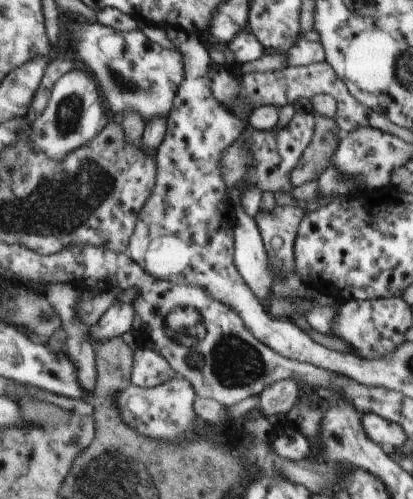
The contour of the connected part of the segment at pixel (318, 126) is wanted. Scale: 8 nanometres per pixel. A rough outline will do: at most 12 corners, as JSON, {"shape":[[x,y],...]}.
{"shape":[[313,109],[312,139],[288,174],[293,188],[332,164],[341,137]]}

